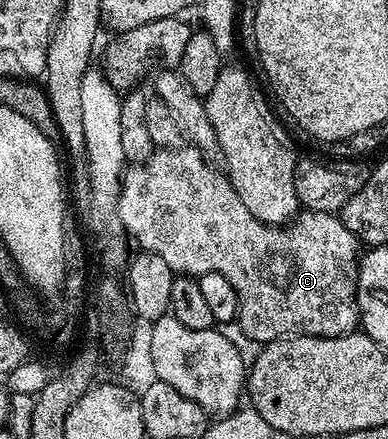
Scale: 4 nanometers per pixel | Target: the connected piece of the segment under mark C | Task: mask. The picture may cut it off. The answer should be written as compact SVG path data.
M185 145L177 147L174 151L158 149L145 163L129 166L125 170L120 184L120 194L116 196L114 212L115 218L120 218L124 225L123 230L129 236L132 234L141 243L140 247L143 250L152 251L162 257L176 275L199 277L206 273L222 273L222 277L226 277L226 281L230 281L230 285L234 285L234 293L238 293L238 305L240 306L238 324L244 330L246 337L252 338L259 345L273 343L276 339L283 339L290 335L338 337L339 335L353 334L360 321L360 307L356 304L356 277L360 270L362 244L354 232L346 229L343 218L330 211L304 209L287 225L273 225L258 221L254 217L254 213L250 213L250 209L246 209L246 205L242 205L242 197L238 197L238 193L232 188L232 184L228 182L227 178L223 174L219 175L208 163L211 162L206 161L205 156L201 155L195 147Z

